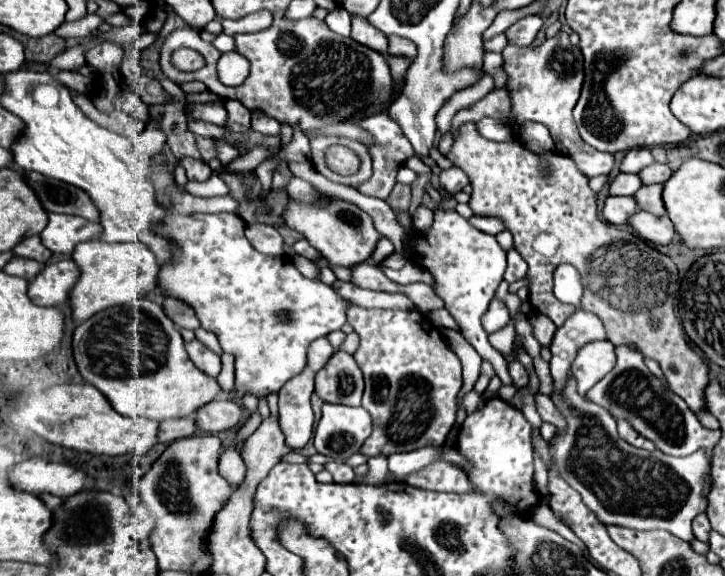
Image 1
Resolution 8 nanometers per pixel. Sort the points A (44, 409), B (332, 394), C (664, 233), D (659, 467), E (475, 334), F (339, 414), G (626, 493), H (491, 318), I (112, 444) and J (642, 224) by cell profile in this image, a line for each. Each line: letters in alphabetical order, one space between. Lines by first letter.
A I
B
C J
D G
E
F
H

